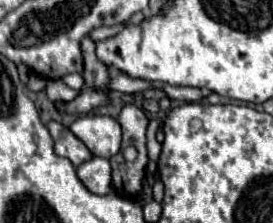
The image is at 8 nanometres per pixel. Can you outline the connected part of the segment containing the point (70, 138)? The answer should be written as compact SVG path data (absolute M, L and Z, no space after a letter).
M49 122L49 132L53 136L55 152L63 158L69 158L73 166L79 166L79 164L83 164L85 160L89 160L93 156L89 152L89 148L69 128L63 128L57 122Z

